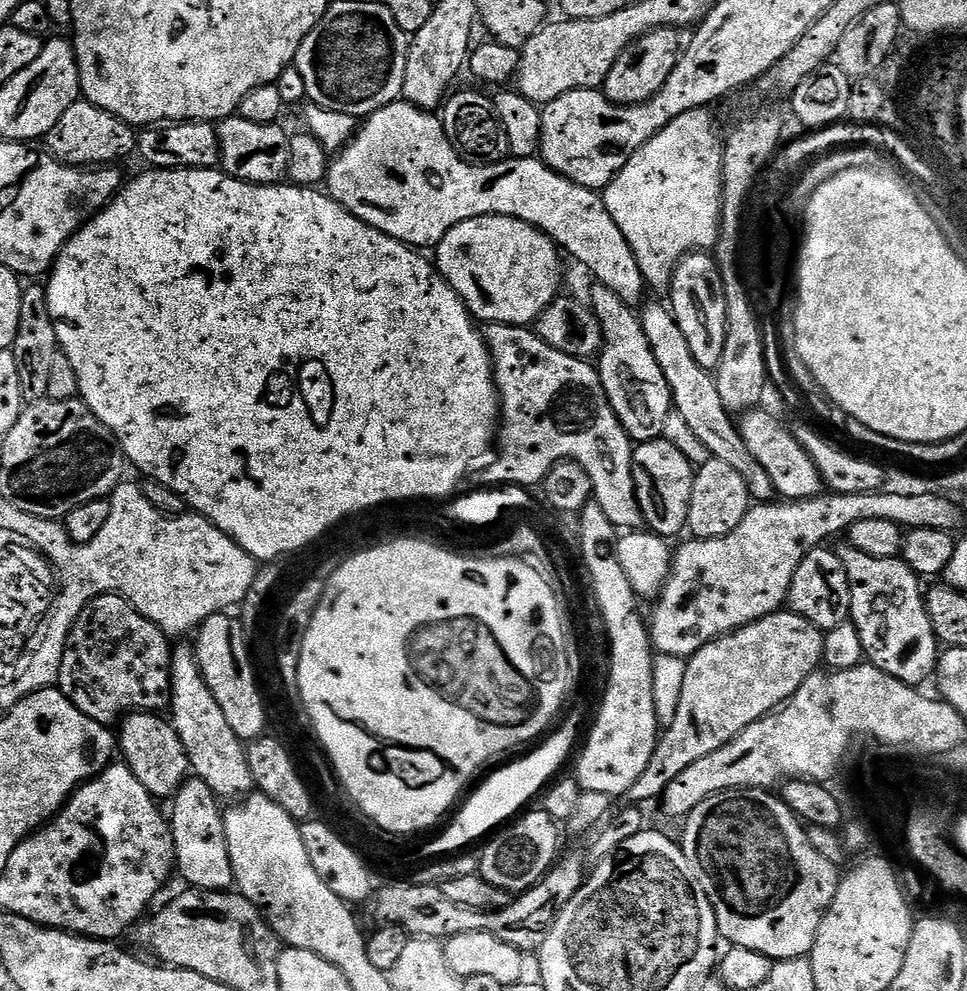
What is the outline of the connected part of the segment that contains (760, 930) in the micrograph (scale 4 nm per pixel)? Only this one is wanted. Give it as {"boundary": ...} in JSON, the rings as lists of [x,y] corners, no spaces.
{"boundary":[[[731,787],[708,796],[683,821],[682,847],[698,874],[698,882],[712,899],[716,931],[729,940],[729,945],[766,954],[774,962],[799,960],[811,953],[818,926],[834,902],[841,877],[836,876],[837,865],[822,858],[808,841],[801,817],[779,795],[772,794],[763,788]]]}

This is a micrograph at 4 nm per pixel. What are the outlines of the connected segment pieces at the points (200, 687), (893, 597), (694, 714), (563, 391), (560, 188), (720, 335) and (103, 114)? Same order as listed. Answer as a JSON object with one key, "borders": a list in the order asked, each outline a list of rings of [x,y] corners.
{"borders":[[[[188,642],[177,643],[172,649],[170,723],[176,729],[178,738],[182,738],[191,771],[202,778],[202,782],[206,782],[210,790],[214,790],[217,798],[247,797],[254,785],[245,741],[234,734],[230,722],[226,722],[226,714],[222,714],[222,706],[218,706],[214,694],[210,694],[210,686],[206,686],[206,678],[202,678],[202,670],[196,661],[195,647],[191,643],[184,643]]],[[[848,542],[838,548],[838,555],[850,578],[850,620],[862,638],[867,663],[898,678],[903,684],[924,686],[920,684],[935,677],[942,648],[934,634],[934,626],[930,626],[924,605],[926,592],[923,587],[920,589],[921,577],[916,576],[900,556],[874,558],[874,554],[866,554]]],[[[781,610],[762,618],[758,622],[739,628],[728,636],[719,636],[714,642],[702,646],[693,656],[687,657],[686,679],[682,682],[682,698],[679,699],[678,710],[674,720],[663,729],[656,741],[656,749],[650,758],[650,766],[642,770],[642,778],[630,786],[626,794],[629,805],[644,806],[647,800],[659,801],[663,797],[666,786],[678,778],[698,758],[712,756],[722,746],[732,743],[732,739],[746,726],[763,720],[765,716],[775,713],[777,709],[788,703],[792,696],[821,667],[824,658],[824,637],[826,633],[814,622],[806,622],[797,612]]],[[[488,324],[486,328],[486,339],[488,341],[488,351],[492,354],[492,366],[496,374],[496,390],[500,393],[500,402],[502,405],[502,419],[498,425],[498,448],[500,444],[500,460],[496,460],[488,468],[485,474],[485,485],[488,486],[519,486],[525,490],[531,489],[531,484],[536,486],[543,485],[548,472],[556,464],[564,460],[574,460],[590,474],[592,479],[592,495],[595,503],[606,510],[606,516],[618,530],[636,530],[645,523],[644,514],[640,509],[640,503],[636,497],[636,482],[634,480],[634,470],[632,469],[632,453],[634,451],[634,441],[628,435],[618,414],[612,409],[612,403],[608,400],[608,394],[602,384],[602,378],[595,363],[587,360],[580,360],[576,356],[566,354],[554,346],[547,344],[543,338],[536,335],[535,331],[528,326],[517,326],[515,324]]],[[[407,102],[388,104],[357,127],[352,141],[341,152],[335,153],[328,165],[326,192],[350,214],[374,226],[374,230],[384,232],[390,238],[417,250],[431,249],[442,238],[446,238],[450,229],[470,218],[513,216],[539,228],[556,241],[567,255],[569,252],[582,267],[592,271],[591,279],[595,283],[610,286],[610,290],[614,290],[622,302],[633,306],[645,303],[646,285],[638,258],[634,258],[634,250],[630,250],[626,234],[622,234],[618,222],[614,222],[603,195],[597,189],[578,186],[578,182],[558,174],[536,156],[505,158],[494,164],[473,162],[457,152],[439,115]]],[[[711,251],[692,252],[682,258],[674,270],[670,289],[672,316],[678,322],[686,342],[690,342],[690,352],[703,368],[714,370],[720,364],[722,352],[728,337],[728,303],[724,297],[724,287],[720,268]]],[[[78,99],[69,106],[66,114],[58,118],[54,130],[46,137],[47,151],[56,160],[70,168],[96,168],[97,166],[112,166],[116,160],[124,160],[135,153],[138,148],[138,132],[133,125],[122,118],[94,106],[86,99]]]]}

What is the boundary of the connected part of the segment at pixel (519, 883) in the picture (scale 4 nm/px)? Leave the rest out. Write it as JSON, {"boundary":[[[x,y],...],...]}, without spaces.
{"boundary":[[[543,810],[527,812],[525,811],[515,822],[501,827],[483,845],[483,847],[485,846],[484,853],[480,852],[478,856],[480,860],[479,876],[486,878],[486,882],[490,882],[490,886],[498,886],[513,894],[519,894],[534,887],[548,873],[549,868],[556,863],[558,859],[556,851],[560,848],[562,832],[557,821]]]}

